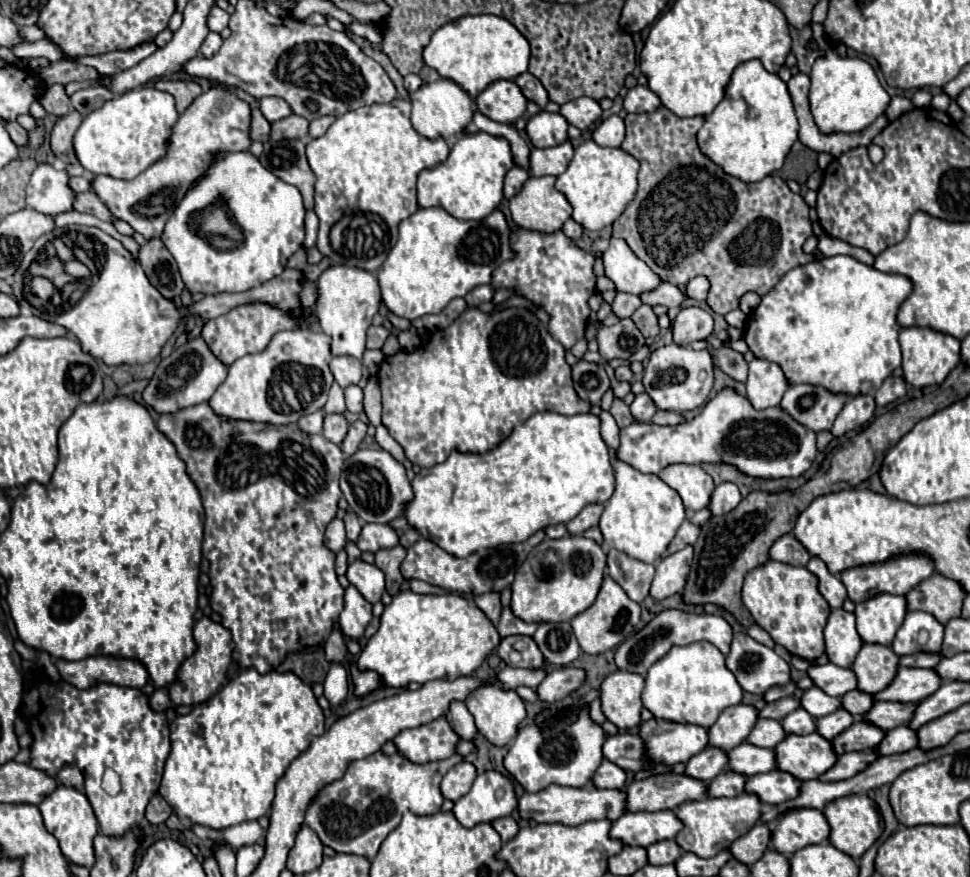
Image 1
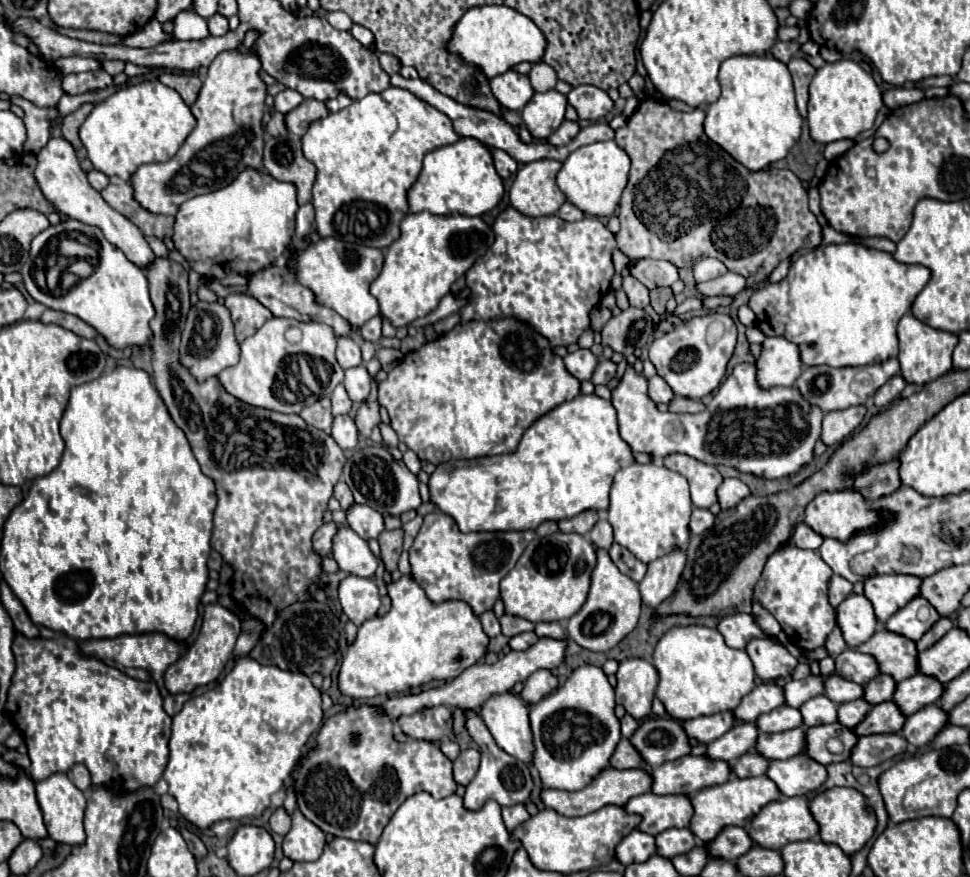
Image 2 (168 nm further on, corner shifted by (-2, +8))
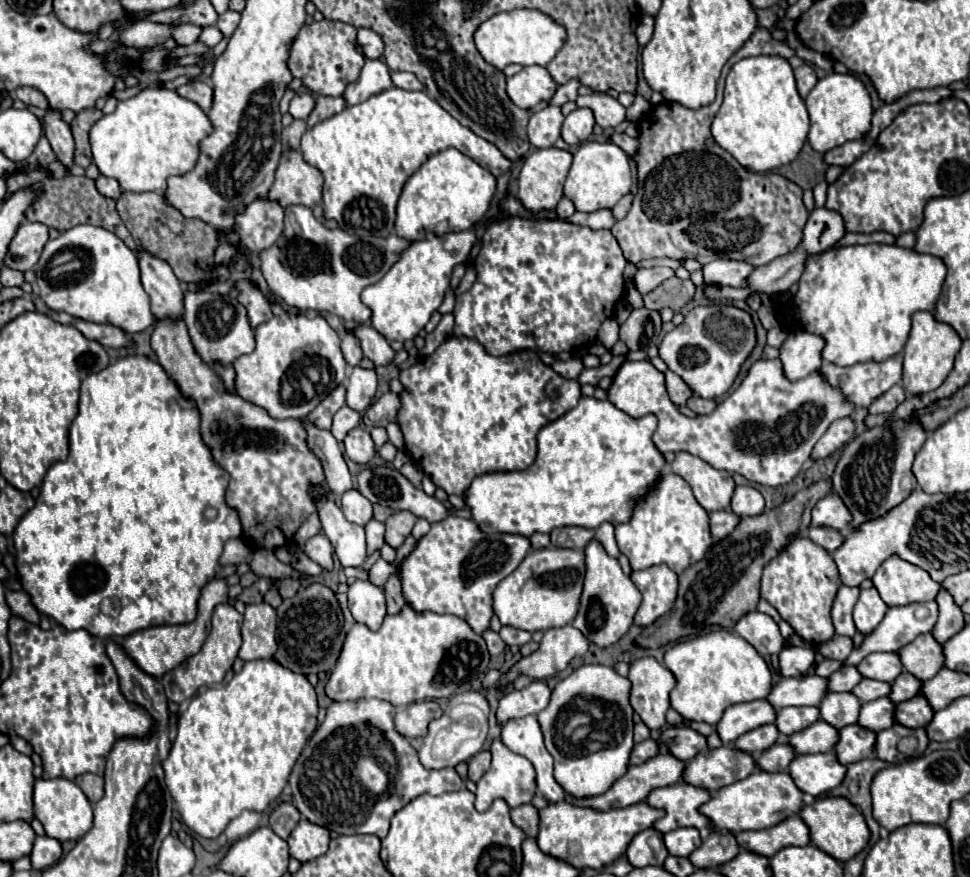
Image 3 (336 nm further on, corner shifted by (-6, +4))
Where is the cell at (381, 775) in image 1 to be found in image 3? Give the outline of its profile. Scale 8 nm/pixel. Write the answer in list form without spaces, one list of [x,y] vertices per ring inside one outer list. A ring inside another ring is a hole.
[[[384,700],[332,702],[326,708],[326,720],[310,736],[288,780],[292,788],[292,800],[304,818],[336,834],[376,834],[378,838],[384,838],[388,834],[392,814],[404,808],[412,798],[424,792],[452,792],[464,786],[456,770],[426,770],[420,764],[418,752],[402,734],[396,732],[394,714],[396,708]]]

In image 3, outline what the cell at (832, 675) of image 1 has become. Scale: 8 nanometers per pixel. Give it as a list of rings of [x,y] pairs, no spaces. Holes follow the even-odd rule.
[[[896,652],[870,654],[858,666],[860,666],[860,674],[864,674],[864,678],[882,680],[882,682],[894,682],[904,670],[900,656]]]

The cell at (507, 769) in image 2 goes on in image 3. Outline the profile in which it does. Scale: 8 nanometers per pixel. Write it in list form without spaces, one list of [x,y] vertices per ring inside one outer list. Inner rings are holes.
[[[494,740],[492,746],[490,746],[490,752],[492,752],[492,766],[478,780],[478,788],[476,788],[476,810],[478,812],[488,810],[496,798],[504,798],[510,808],[532,802],[532,798],[536,794],[536,774],[534,774],[532,762],[526,760],[524,756],[520,756],[520,754],[510,752],[502,744],[502,740]]]

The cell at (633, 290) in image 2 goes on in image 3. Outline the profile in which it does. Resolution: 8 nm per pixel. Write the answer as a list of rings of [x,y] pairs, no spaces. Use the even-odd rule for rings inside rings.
[[[654,266],[654,268],[638,268],[636,276],[634,276],[634,286],[638,292],[646,294],[648,290],[654,290],[660,282],[668,280],[674,276],[672,268],[664,268],[664,266]]]

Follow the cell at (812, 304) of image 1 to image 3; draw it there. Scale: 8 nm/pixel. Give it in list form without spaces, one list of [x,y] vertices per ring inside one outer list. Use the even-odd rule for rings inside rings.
[[[896,244],[840,246],[808,260],[806,270],[798,282],[798,292],[790,302],[790,312],[804,330],[820,334],[826,340],[822,350],[824,360],[838,366],[852,366],[870,360],[882,362],[884,358],[902,352],[912,328],[912,314],[920,310],[932,312],[936,308],[944,278],[946,266],[938,256],[932,254],[920,254],[912,248],[902,248]]]

